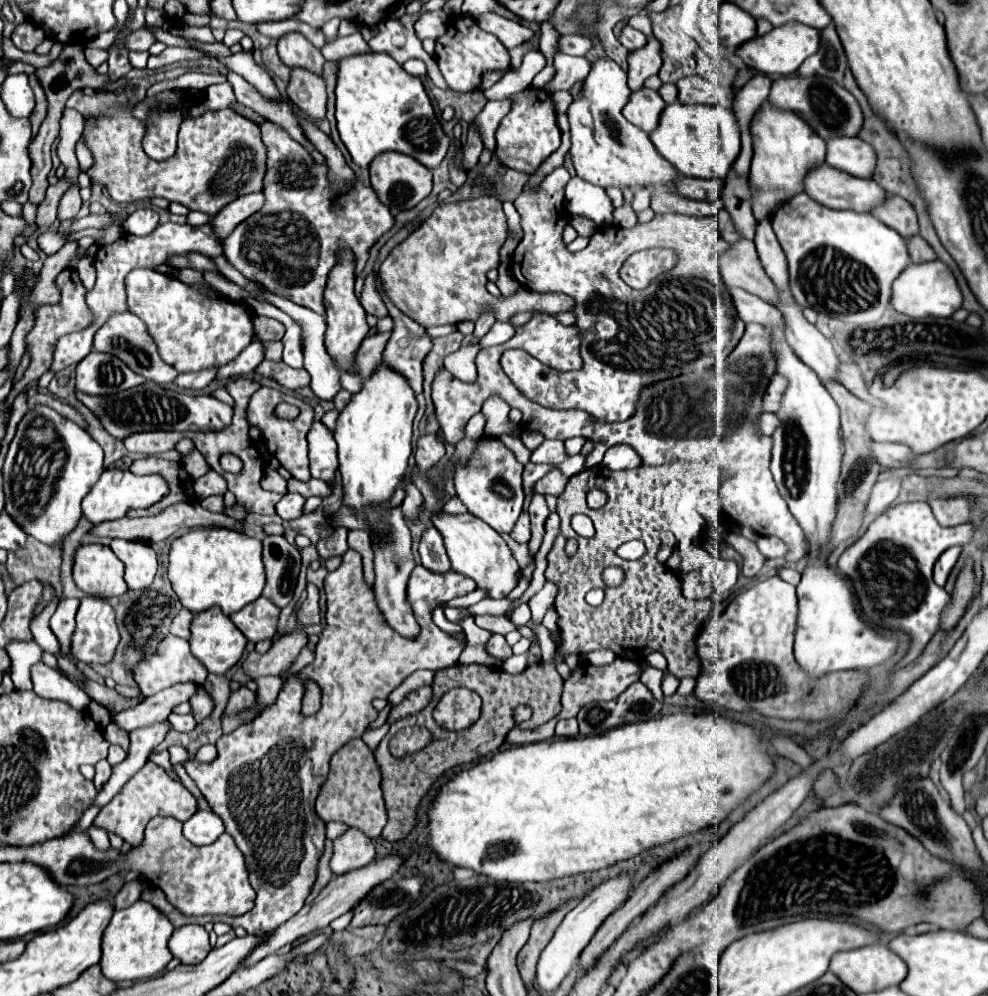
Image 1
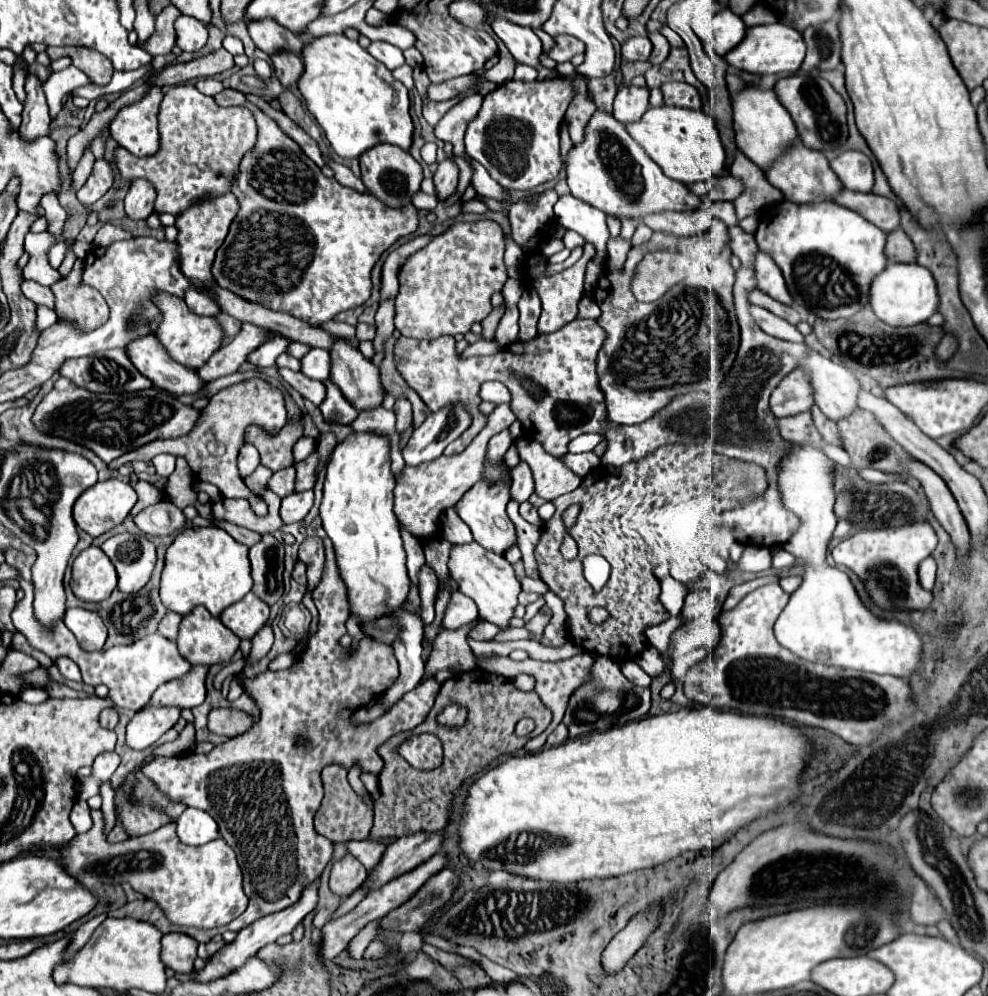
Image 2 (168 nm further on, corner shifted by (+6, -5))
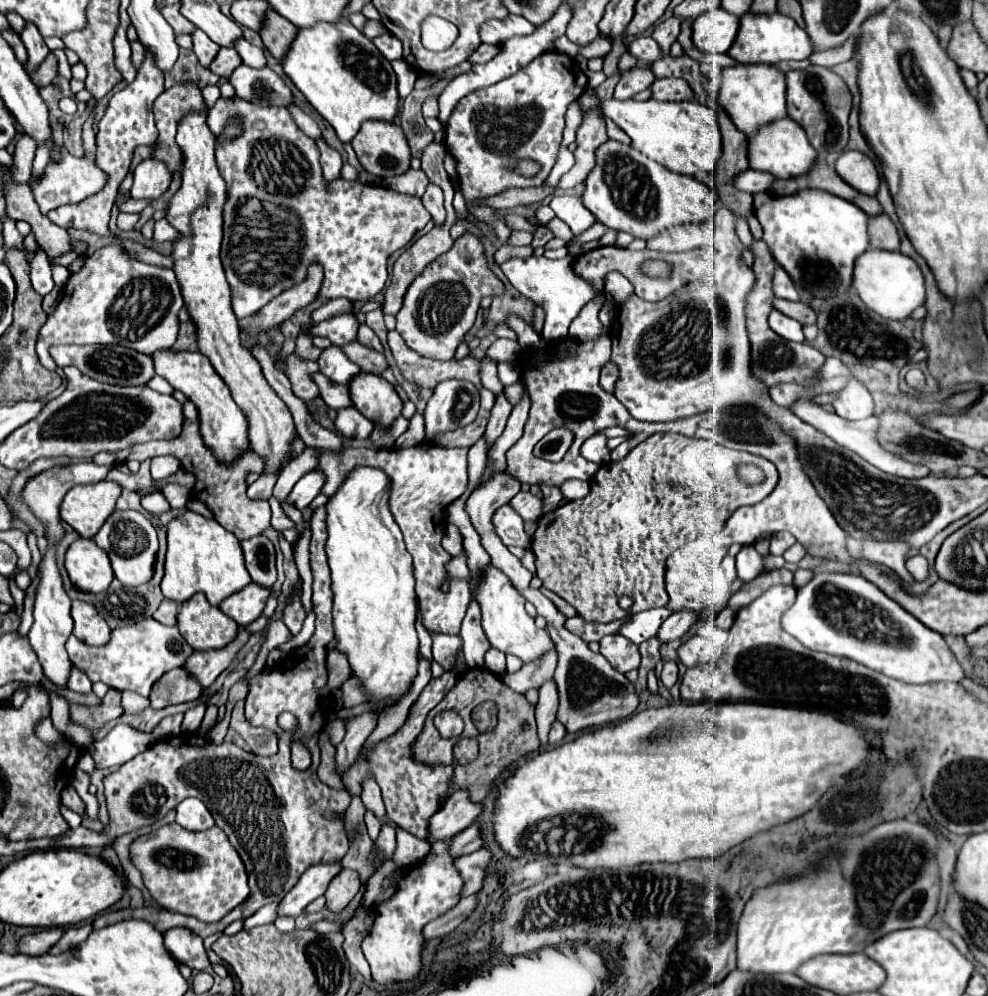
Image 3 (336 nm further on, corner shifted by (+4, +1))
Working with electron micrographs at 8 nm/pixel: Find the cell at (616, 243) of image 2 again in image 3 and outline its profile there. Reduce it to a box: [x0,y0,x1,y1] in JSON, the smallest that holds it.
[604,271,634,305]

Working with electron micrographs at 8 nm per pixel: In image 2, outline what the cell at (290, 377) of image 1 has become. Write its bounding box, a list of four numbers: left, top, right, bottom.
[280,369,326,407]

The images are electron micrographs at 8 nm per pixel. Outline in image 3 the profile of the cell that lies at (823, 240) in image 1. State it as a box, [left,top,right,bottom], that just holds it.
[754,189,870,299]

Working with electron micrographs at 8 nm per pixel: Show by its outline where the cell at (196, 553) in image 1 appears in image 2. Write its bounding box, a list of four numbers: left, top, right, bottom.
[160,527,252,617]

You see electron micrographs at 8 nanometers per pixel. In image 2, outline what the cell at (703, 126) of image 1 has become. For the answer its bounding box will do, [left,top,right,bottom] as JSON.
[624,107,726,183]

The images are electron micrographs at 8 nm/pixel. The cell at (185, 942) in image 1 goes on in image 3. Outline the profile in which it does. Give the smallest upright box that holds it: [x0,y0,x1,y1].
[164,927,210,971]

